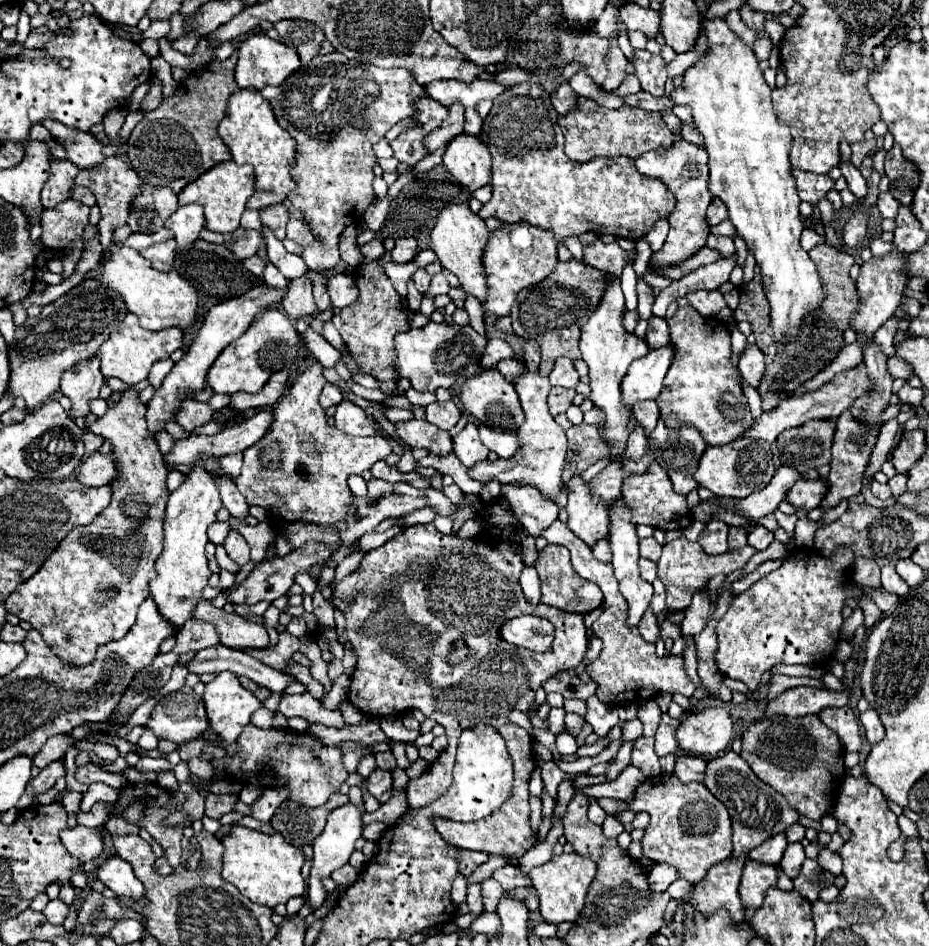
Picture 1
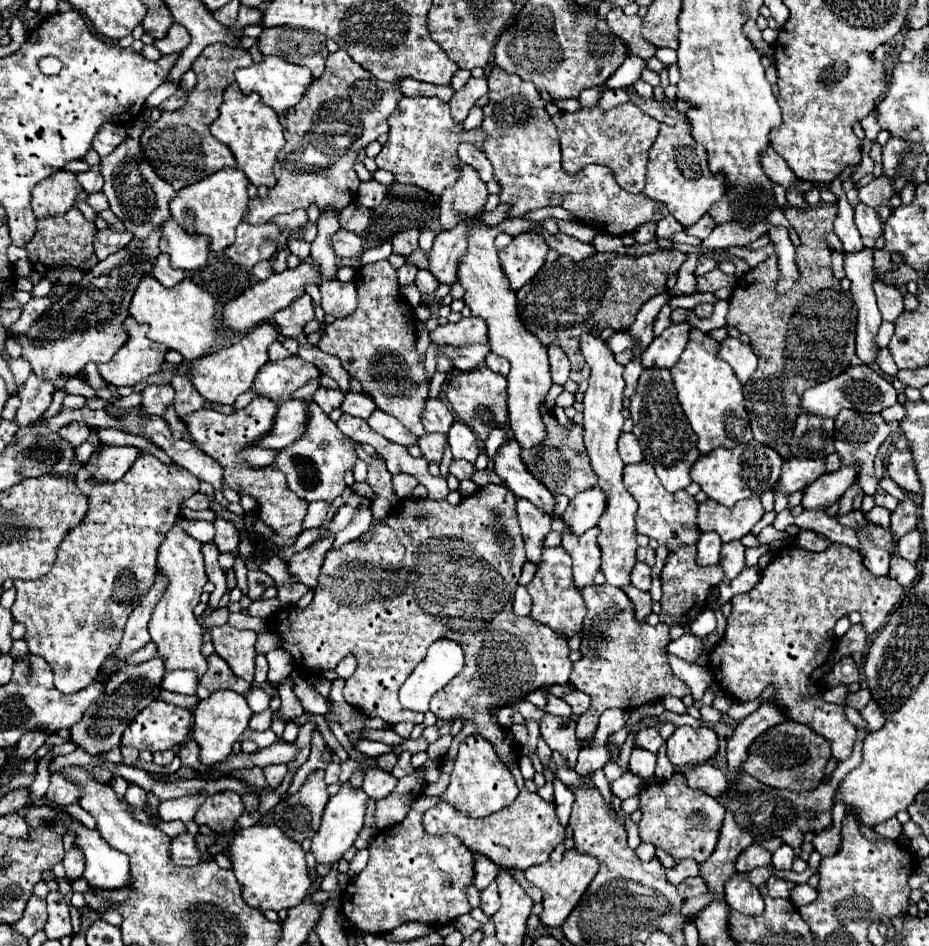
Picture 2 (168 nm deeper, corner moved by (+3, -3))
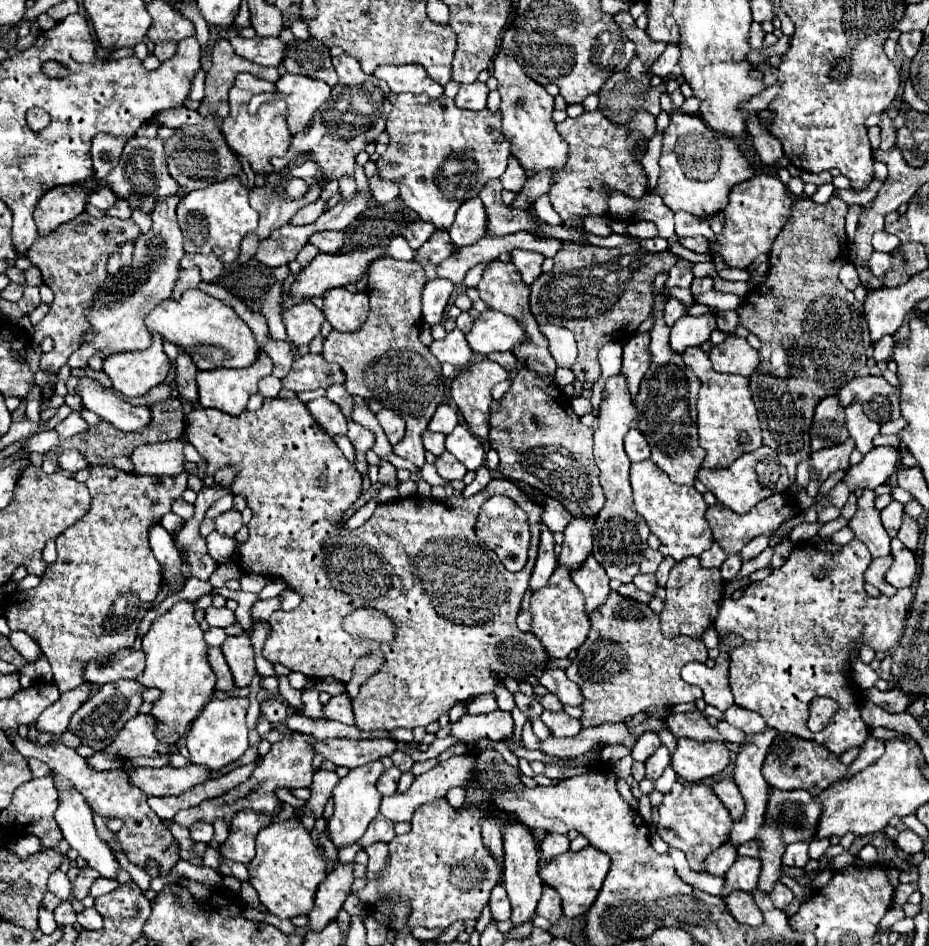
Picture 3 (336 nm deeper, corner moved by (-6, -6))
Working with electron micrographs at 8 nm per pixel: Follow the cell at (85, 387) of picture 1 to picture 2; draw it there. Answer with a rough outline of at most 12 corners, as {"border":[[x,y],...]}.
{"border":[[67,424],[59,430],[71,448],[77,448],[91,434],[87,424]]}

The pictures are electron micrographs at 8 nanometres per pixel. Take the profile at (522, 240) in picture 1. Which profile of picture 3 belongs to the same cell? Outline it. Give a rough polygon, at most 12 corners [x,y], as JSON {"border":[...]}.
{"border":[[512,251],[512,263],[526,285],[542,273],[544,255]]}

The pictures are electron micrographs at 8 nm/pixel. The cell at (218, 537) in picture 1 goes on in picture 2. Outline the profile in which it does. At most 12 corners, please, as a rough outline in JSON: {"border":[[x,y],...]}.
{"border":[[181,520],[181,526],[199,542],[213,542],[213,522]]}

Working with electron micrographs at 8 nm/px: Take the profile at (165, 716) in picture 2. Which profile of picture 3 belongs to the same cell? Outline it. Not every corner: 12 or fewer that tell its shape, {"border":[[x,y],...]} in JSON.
{"border":[[138,715],[106,751],[116,757],[160,757],[172,743],[158,739],[156,721]]}

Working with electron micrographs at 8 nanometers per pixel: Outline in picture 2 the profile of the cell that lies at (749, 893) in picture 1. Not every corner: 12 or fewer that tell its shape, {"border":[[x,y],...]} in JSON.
{"border":[[741,874],[725,882],[725,902],[747,916],[765,908],[759,890]]}

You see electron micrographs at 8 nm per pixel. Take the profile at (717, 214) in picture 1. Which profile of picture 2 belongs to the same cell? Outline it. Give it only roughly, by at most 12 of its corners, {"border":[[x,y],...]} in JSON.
{"border":[[709,214],[701,216],[693,228],[683,228],[683,232],[705,240],[715,228]]}

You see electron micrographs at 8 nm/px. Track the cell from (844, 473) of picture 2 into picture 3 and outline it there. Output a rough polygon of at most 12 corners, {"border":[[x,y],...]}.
{"border":[[876,447],[848,467],[850,493],[874,489],[896,471],[900,453]]}

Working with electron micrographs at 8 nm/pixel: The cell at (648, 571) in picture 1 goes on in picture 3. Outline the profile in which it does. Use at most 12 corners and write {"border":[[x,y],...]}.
{"border":[[638,573],[634,585],[654,595],[658,587],[656,575]]}

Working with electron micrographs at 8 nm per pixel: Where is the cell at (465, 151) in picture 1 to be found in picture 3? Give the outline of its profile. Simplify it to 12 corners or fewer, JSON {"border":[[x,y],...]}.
{"border":[[480,197],[458,209],[452,243],[474,245],[486,235],[488,213]]}

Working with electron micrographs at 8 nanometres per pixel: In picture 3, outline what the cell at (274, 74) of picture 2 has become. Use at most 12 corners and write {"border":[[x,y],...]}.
{"border":[[284,73],[276,91],[252,95],[248,115],[262,103],[288,103],[290,133],[302,131],[330,97],[320,79]]}

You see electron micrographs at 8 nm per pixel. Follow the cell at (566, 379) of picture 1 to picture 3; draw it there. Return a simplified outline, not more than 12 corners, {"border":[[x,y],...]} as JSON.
{"border":[[556,325],[540,327],[558,367],[576,361],[574,335]]}

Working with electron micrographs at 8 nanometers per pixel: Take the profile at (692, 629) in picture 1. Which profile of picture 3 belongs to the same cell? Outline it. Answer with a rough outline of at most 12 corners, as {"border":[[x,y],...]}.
{"border":[[729,657],[713,668],[700,661],[682,667],[682,679],[704,691],[720,711],[734,705],[728,681]]}

